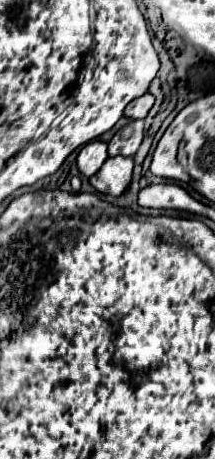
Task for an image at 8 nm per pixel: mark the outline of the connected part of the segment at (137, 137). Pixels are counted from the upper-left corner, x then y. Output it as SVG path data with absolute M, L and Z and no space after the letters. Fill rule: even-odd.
M129 121L109 141L109 157L133 157L143 141L143 121Z

